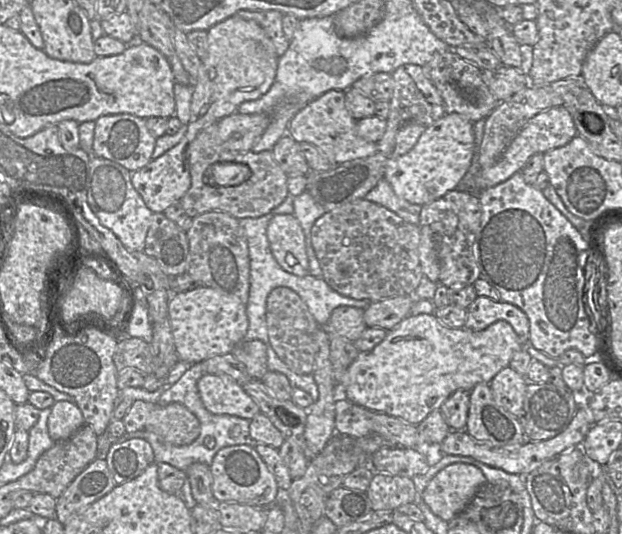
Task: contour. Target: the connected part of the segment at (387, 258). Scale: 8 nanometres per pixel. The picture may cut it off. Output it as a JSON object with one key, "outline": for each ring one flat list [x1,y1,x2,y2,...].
{"outline":[[364,199,345,204,332,211,327,211,324,215,322,215,315,221,314,225,311,228,311,244,321,268,321,278,339,294,356,300,370,301,371,303,400,295,413,296,414,292,416,291,417,287,424,277,419,259,421,228,422,226,420,225,420,223,409,223,395,212]]}

